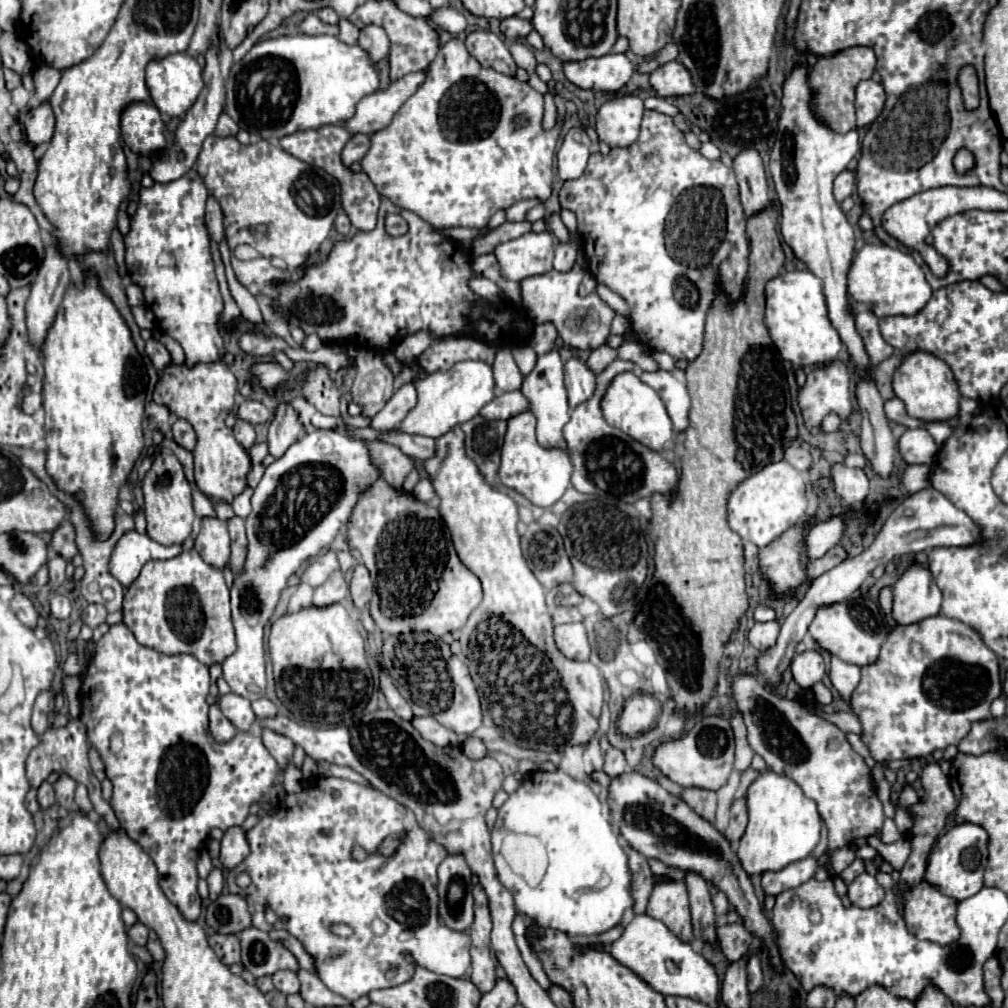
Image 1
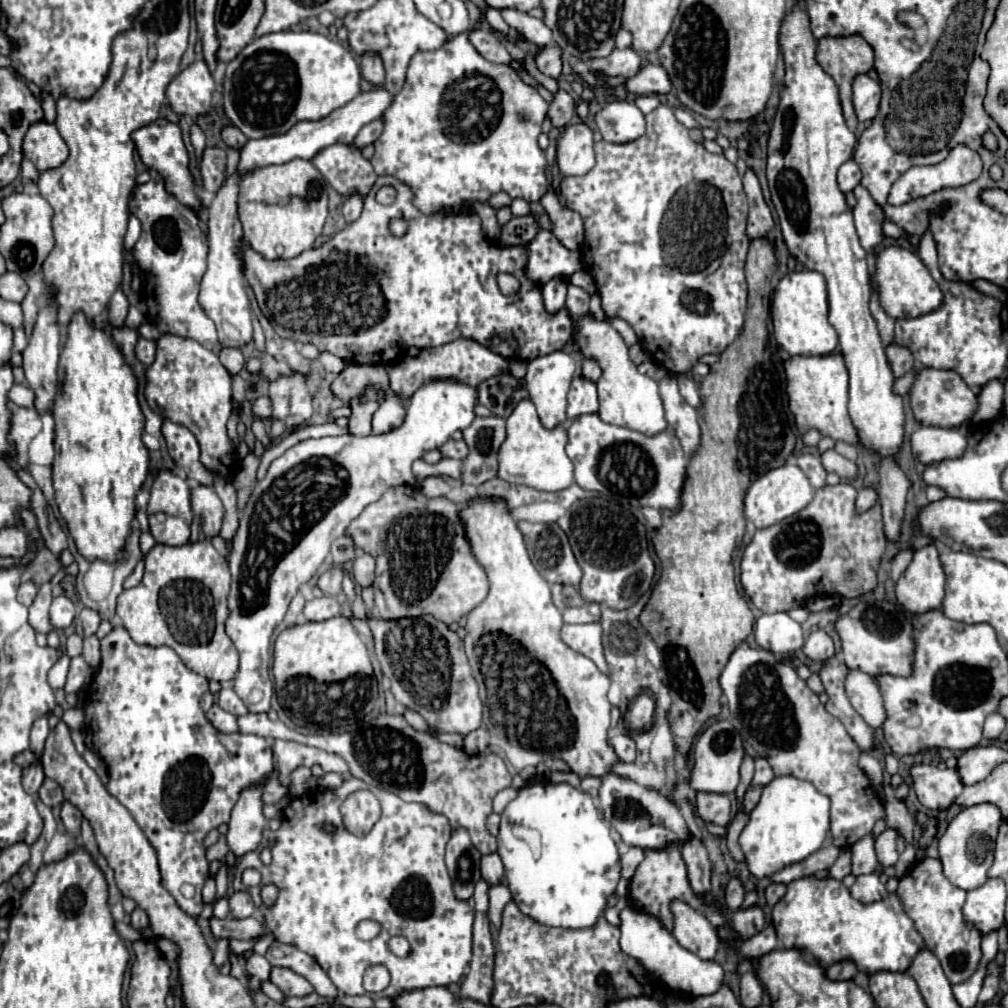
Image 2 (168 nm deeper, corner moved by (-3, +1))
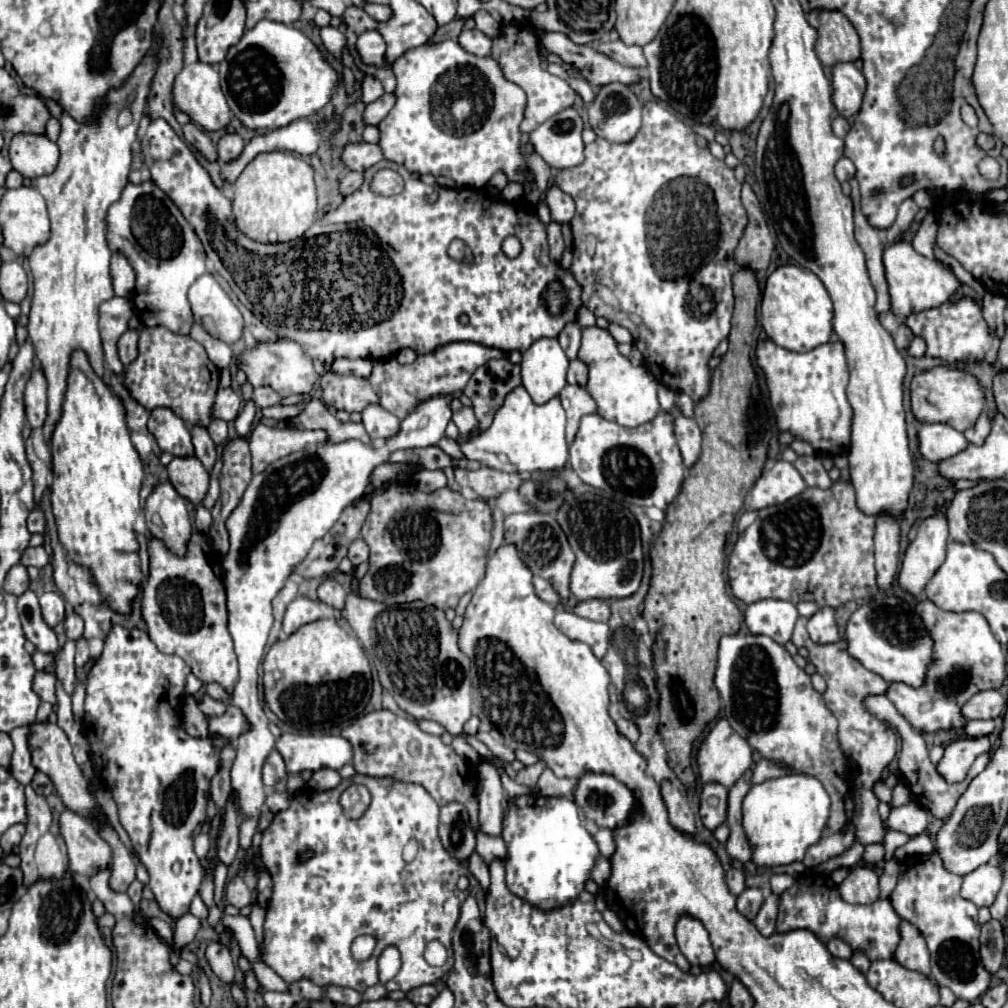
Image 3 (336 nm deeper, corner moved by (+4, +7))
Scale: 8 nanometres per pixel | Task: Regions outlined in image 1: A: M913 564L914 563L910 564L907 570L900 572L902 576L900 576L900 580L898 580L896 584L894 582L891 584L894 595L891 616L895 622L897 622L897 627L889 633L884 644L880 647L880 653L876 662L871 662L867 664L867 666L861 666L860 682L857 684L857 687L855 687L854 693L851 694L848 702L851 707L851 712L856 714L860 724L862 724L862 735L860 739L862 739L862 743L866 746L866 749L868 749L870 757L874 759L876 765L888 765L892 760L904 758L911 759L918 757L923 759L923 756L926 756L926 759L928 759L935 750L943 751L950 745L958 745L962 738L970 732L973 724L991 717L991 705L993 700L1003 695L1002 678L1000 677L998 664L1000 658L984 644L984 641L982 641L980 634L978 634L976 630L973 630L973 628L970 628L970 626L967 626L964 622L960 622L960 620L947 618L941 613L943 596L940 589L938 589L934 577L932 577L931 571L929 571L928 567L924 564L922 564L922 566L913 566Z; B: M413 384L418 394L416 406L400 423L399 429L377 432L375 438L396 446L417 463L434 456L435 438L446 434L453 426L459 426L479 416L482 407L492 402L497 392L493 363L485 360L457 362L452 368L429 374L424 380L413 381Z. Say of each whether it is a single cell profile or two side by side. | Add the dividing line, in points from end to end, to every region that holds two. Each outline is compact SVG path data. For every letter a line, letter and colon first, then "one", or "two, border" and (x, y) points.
A: two, border (940, 613), (925, 617), (915, 623), (897, 625)
B: two, border (398, 429), (408, 433), (426, 435), (434, 439)

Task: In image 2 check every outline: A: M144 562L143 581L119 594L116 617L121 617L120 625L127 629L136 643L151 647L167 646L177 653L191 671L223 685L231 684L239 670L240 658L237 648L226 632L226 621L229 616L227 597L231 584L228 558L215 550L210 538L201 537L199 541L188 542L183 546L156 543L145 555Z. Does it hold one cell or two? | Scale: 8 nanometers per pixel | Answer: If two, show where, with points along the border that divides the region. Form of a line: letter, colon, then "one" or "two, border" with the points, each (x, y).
A: one

